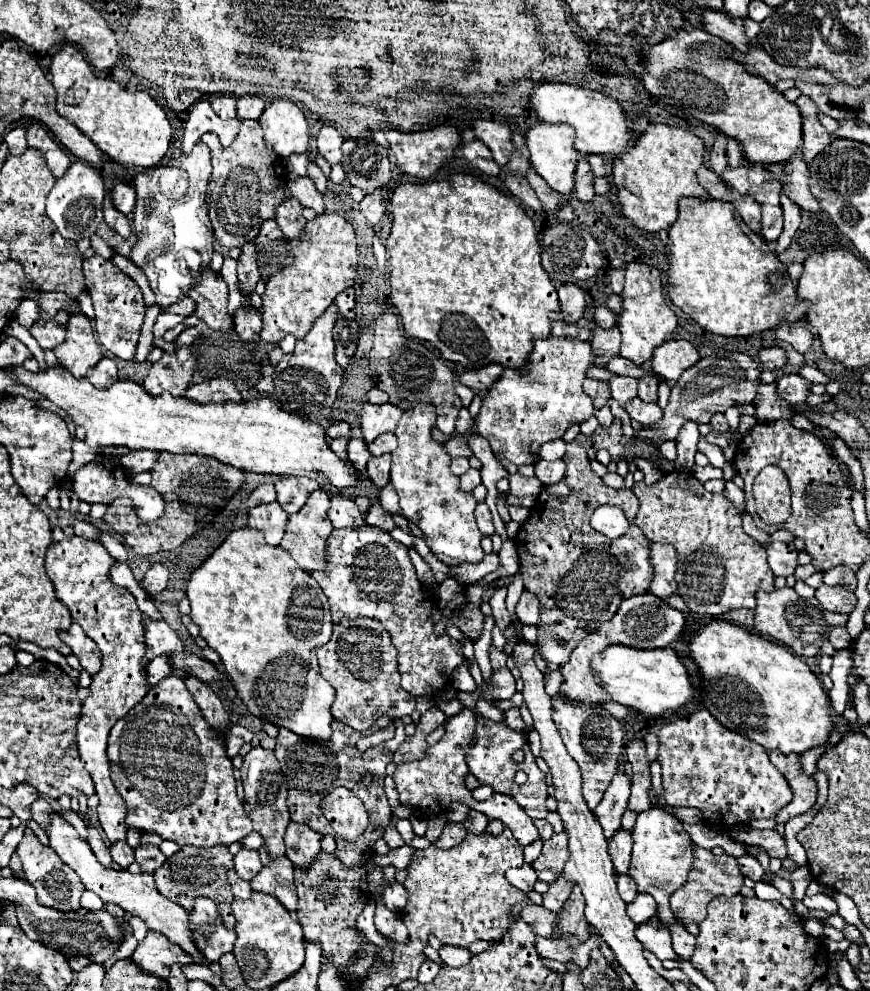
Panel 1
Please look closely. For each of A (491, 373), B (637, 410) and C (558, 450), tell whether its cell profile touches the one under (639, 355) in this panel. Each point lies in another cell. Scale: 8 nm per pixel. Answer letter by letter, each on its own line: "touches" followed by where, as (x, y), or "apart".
A: apart
B: apart
C: apart

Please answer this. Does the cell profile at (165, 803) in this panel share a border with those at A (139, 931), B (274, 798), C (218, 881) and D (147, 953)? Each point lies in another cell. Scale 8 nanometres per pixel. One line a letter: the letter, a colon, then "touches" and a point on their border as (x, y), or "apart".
A: apart
B: touches (248, 815)
C: touches (205, 846)
D: apart

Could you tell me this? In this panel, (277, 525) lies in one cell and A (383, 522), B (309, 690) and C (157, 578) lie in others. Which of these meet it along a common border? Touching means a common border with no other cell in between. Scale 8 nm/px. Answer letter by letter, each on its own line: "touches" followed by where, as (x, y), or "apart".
A: apart
B: touches (263, 535)
C: apart

